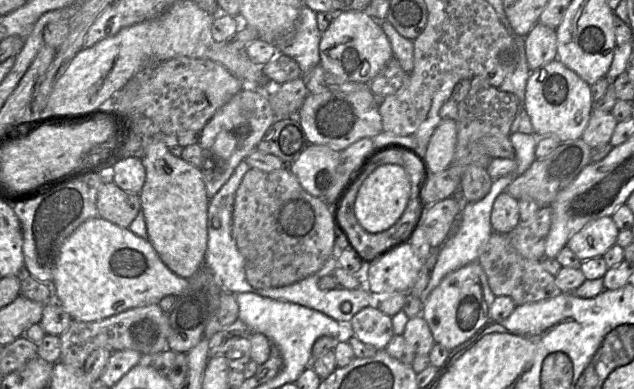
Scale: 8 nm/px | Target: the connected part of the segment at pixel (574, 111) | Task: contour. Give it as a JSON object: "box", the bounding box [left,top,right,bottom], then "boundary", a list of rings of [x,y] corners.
{"box":[525,59,593,143],"boundary":[[[555,59],[530,73],[525,109],[537,137],[555,137],[560,143],[580,139],[593,111],[590,85]]]}

